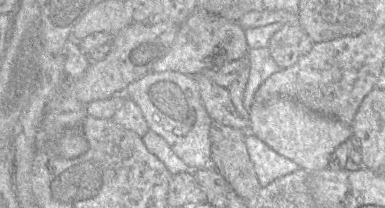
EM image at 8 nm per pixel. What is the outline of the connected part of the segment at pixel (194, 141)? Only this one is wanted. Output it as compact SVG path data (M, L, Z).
M176 71L150 72L132 82L126 89L125 95L139 105L149 125L149 128L160 135L173 152L193 170L207 168L211 165L210 126L212 118L208 114L194 76Z

